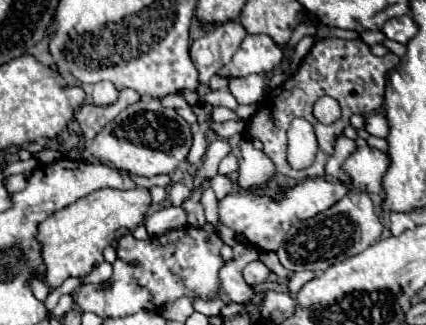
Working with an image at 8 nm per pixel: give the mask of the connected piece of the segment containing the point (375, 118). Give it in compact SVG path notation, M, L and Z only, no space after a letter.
M369 114L367 116L367 132L379 138L385 138L389 134L389 122L383 114Z

